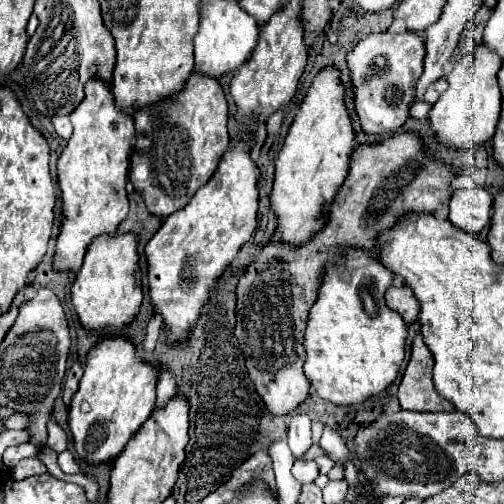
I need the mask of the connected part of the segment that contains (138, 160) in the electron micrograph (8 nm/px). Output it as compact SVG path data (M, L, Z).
M198 72L188 78L186 88L174 100L158 102L134 114L136 144L130 156L130 182L144 198L150 214L166 218L182 210L196 190L212 178L230 144L226 122L228 104L218 80Z

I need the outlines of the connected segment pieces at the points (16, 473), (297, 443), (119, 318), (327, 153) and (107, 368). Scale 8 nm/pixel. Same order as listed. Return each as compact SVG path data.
M24 458L10 470L10 476L14 480L24 480L32 474L44 474L44 472L46 472L46 466L42 464L40 458Z
M306 414L292 418L290 430L288 430L288 446L294 456L294 460L302 460L302 456L312 446L310 440L310 418Z
M104 234L90 244L84 256L84 264L76 274L76 280L70 290L72 306L84 330L100 330L100 328L122 330L136 318L142 304L136 246L138 242L132 234L122 234L122 236Z
M324 68L314 78L276 160L270 208L276 216L274 238L278 242L302 246L328 224L326 212L348 176L354 144L354 130L344 106L340 72L336 68Z
M104 338L100 344L96 344L94 350L90 350L84 376L80 380L80 388L72 398L72 406L68 412L68 426L72 430L74 448L82 462L108 464L120 456L122 448L128 444L134 432L138 432L138 426L142 426L154 410L156 382L158 382L158 372L150 364L140 362L136 358L134 344L128 338Z

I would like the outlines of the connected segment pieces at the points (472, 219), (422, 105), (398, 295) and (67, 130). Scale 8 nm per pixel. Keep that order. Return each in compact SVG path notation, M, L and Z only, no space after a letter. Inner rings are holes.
M462 188L456 190L448 202L448 220L470 234L478 234L488 222L490 222L490 208L492 208L492 196L480 188Z
M414 102L410 108L410 116L416 120L424 120L428 116L430 108L432 108L432 104L428 104L428 102Z
M392 286L390 290L386 290L386 304L388 308L396 310L406 324L412 324L416 318L418 318L418 312L420 312L420 306L418 306L418 300L414 296L414 292L408 288L408 286Z
M54 116L52 118L52 124L54 124L54 130L56 130L56 134L62 138L62 140L68 140L70 138L70 134L72 134L72 124L70 124L70 120L68 120L68 116Z

